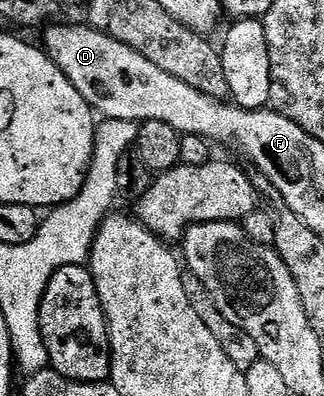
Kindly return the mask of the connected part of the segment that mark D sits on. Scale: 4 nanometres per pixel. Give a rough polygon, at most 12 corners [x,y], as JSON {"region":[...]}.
{"region":[[89,24],[43,45],[101,115],[184,136],[210,95]]}

